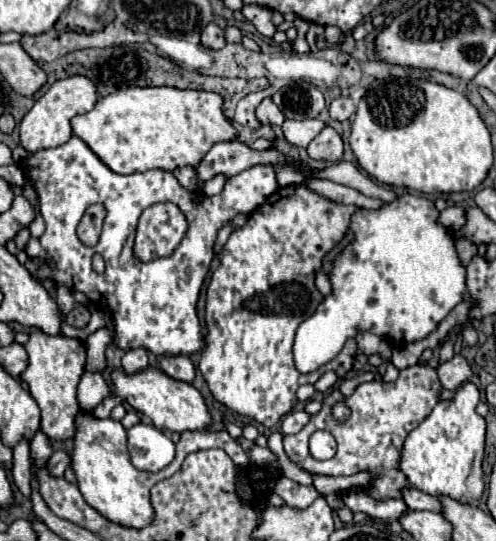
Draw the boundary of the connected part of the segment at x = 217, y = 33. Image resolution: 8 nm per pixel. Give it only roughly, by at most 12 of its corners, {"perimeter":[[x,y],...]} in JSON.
{"perimeter":[[207,24],[201,44],[211,50],[225,46],[223,28]]}

